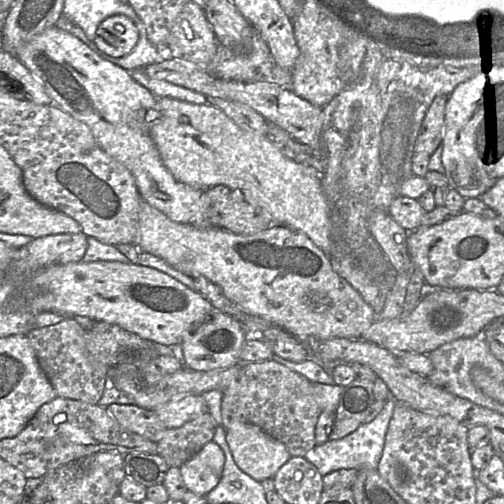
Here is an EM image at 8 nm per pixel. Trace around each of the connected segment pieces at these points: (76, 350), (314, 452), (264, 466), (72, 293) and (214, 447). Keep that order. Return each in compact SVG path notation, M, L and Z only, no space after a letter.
M73 317L45 327L36 327L26 336L35 352L40 368L58 397L95 405L107 387L110 368L95 359L86 349L86 330Z
M390 397L374 420L369 423L362 423L354 432L341 439L328 439L322 444L315 445L304 457L318 468L322 476L339 469L377 470L396 402L394 398Z
M234 422L226 430L226 441L237 466L260 482L273 478L291 457L282 442L246 422Z
M80 261L51 265L34 275L33 284L40 290L33 299L34 312L89 317L95 322L118 325L143 339L166 346L181 344L186 335L196 326L206 322L214 311L211 303L198 291L188 288L159 270L133 263Z
M210 441L179 469L188 491L207 495L219 483L224 464L225 455L222 449L214 441Z

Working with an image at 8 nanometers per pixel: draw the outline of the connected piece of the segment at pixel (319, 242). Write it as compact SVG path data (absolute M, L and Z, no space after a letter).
M162 97L146 116L148 132L173 177L197 189L224 185L240 190L270 216L272 225L304 233L326 255L332 245L332 223L321 174L290 159L267 135L246 130L220 109Z

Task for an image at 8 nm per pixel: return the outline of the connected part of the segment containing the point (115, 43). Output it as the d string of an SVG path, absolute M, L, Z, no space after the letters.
M114 15L100 23L93 43L103 53L117 58L130 53L138 39L134 23L125 15Z

